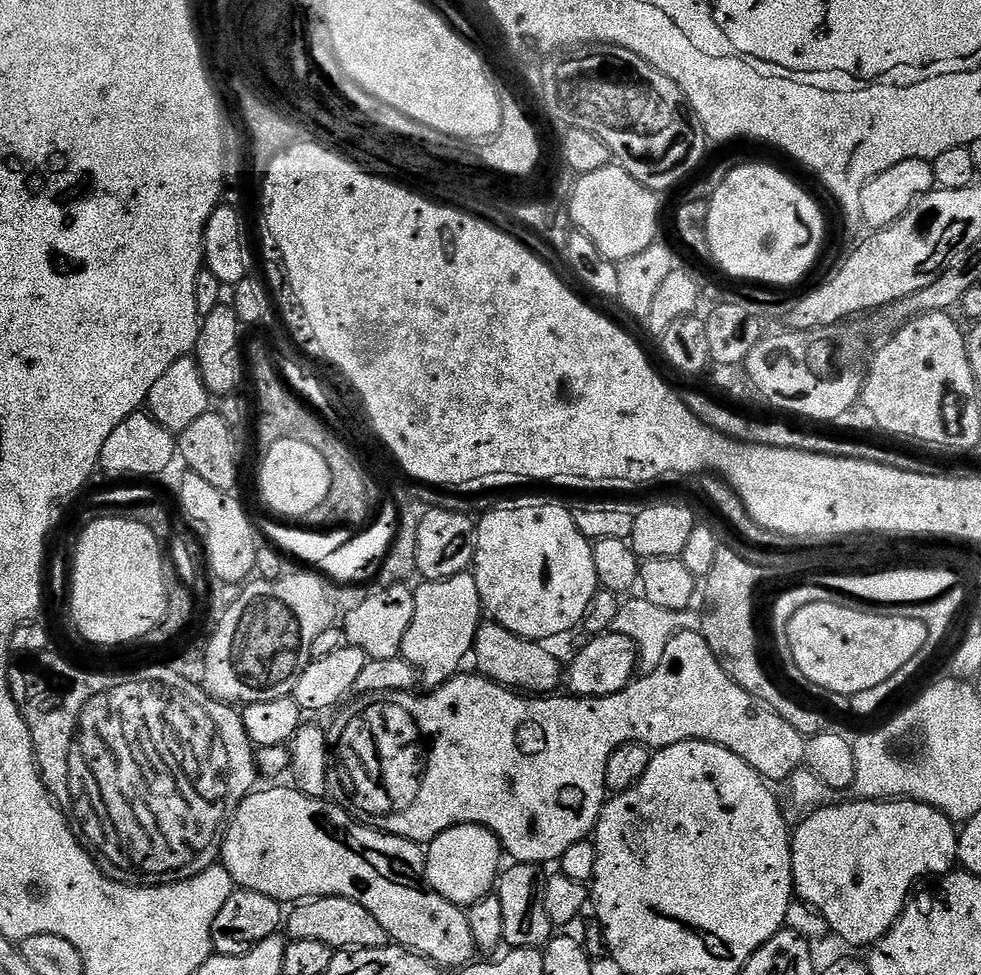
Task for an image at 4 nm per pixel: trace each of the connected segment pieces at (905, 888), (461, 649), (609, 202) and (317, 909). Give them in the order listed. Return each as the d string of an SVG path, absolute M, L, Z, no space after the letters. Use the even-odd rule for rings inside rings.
M852 798L849 804L829 803L823 808L817 808L815 812L808 813L803 820L795 825L790 836L792 842L792 883L794 892L809 908L816 909L821 918L828 923L833 933L837 932L848 944L856 948L867 949L869 946L880 941L886 933L896 925L897 920L904 915L904 906L908 903L918 882L925 878L939 878L948 875L957 867L958 857L956 855L956 841L958 839L957 825L946 814L942 814L937 808L926 806L922 802L913 800L886 800L877 802L874 800L861 800Z
M466 571L462 574L454 574L445 580L424 580L423 582L420 582L420 585L415 585L410 603L412 606L412 617L410 618L410 626L402 638L402 650L400 651L400 655L403 656L406 662L410 662L410 666L414 666L416 668L419 683L421 685L425 684L425 689L431 690L433 688L441 688L447 680L451 680L453 676L457 675L457 673L463 669L460 667L463 666L464 659L466 659L467 656L469 659L470 653L473 649L475 649L476 632L480 629L482 617L485 615L484 603L481 602L480 595L478 594L478 582L471 571Z
M609 166L602 170L594 170L577 179L568 200L570 201L568 212L572 215L573 222L580 227L577 228L579 235L590 238L590 242L594 242L598 250L602 250L606 259L619 262L634 258L634 254L642 254L646 246L657 243L656 231L660 228L660 204L656 200L659 200L657 193L639 184L625 168Z
M320 896L317 900L297 903L292 913L286 916L286 936L288 940L306 942L326 942L333 950L359 950L362 948L386 948L390 941L386 930L378 923L378 918L358 902L350 898Z

